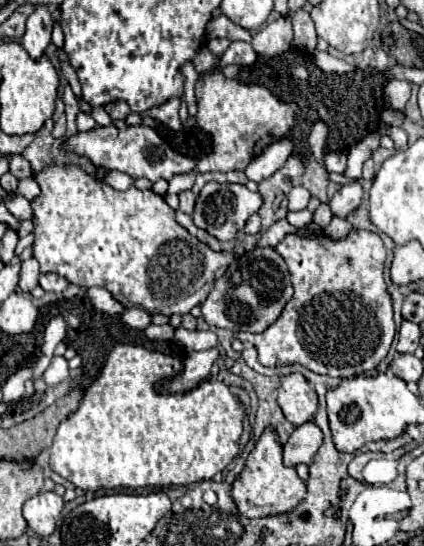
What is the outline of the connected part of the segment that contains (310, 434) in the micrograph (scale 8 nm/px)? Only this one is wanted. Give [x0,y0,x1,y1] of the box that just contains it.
[283,421,323,467]

